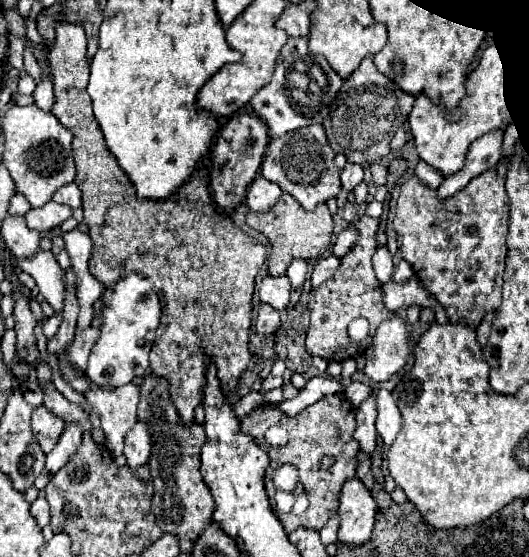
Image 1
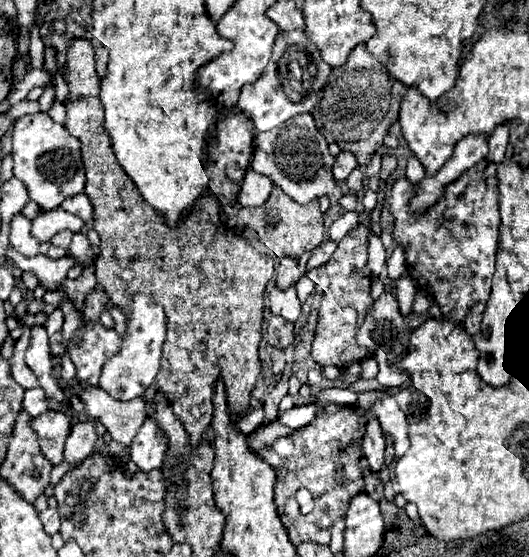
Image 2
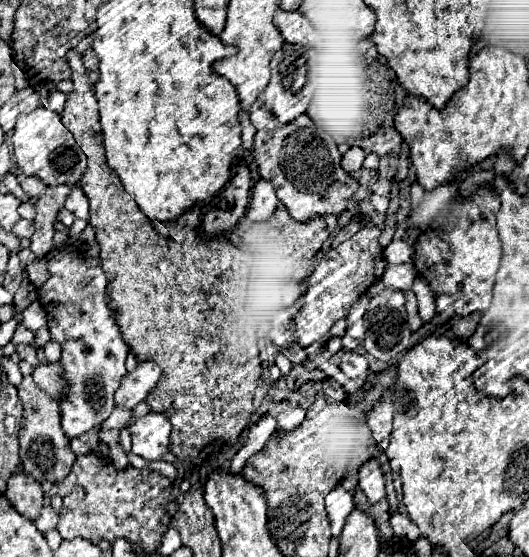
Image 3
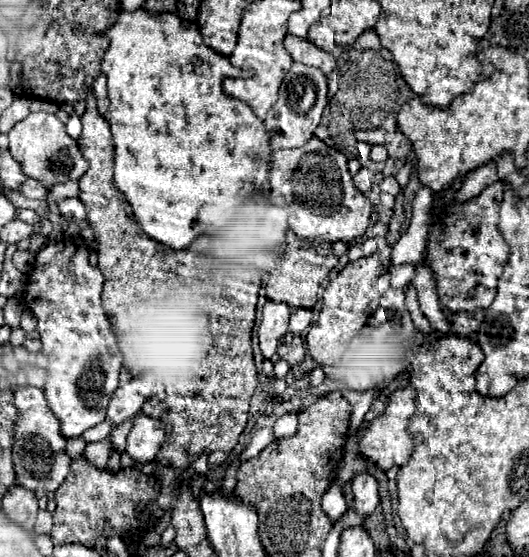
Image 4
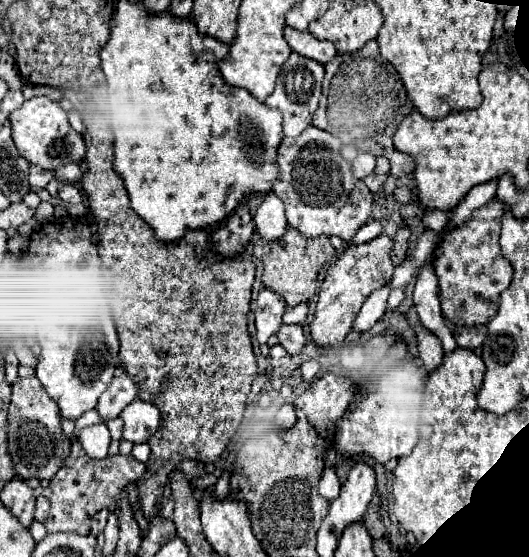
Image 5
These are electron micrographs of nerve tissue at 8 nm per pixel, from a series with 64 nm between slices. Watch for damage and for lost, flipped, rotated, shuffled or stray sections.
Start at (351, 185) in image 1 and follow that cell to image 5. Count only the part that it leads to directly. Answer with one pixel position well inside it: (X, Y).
(364, 166)

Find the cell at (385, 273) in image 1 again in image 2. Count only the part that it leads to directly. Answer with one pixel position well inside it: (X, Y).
(378, 255)

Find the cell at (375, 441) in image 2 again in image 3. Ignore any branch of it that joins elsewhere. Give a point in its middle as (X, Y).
(371, 481)

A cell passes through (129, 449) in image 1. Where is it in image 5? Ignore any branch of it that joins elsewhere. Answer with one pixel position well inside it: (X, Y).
(141, 420)

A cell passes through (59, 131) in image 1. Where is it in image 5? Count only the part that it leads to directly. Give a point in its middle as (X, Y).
(41, 130)

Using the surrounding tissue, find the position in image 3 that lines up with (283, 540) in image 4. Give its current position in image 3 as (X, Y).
(288, 535)

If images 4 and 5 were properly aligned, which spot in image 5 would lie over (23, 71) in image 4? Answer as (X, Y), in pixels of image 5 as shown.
(21, 58)

